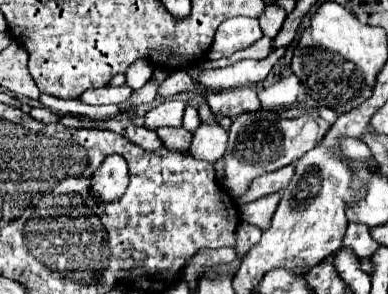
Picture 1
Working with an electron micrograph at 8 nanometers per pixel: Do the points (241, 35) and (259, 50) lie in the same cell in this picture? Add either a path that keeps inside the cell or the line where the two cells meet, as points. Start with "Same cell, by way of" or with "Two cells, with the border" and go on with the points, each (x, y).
Two cells, with the border (223, 58), (229, 58), (233, 54), (246, 50), (247, 48), (249, 48), (249, 46), (253, 46), (255, 42), (265, 39)

